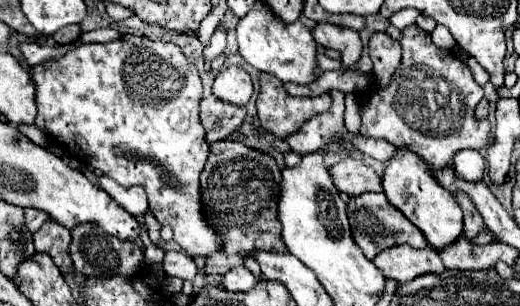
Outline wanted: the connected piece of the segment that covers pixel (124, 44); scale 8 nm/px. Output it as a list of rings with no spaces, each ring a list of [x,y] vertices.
[[[125,33],[119,39],[113,39],[109,43],[87,43],[87,45],[79,45],[77,49],[69,51],[65,57],[57,59],[57,61],[47,61],[47,63],[39,63],[33,67],[33,81],[37,85],[37,119],[35,125],[49,137],[53,137],[55,141],[63,143],[71,153],[71,157],[75,157],[77,161],[101,171],[103,175],[115,179],[119,185],[123,187],[131,187],[131,185],[141,185],[147,191],[149,197],[149,211],[157,217],[157,221],[161,225],[171,225],[173,227],[173,241],[181,245],[181,249],[195,257],[195,255],[211,255],[215,251],[219,251],[219,235],[215,235],[207,223],[203,223],[203,215],[201,215],[201,203],[199,203],[199,173],[203,171],[203,165],[207,161],[209,155],[209,143],[205,141],[205,131],[203,125],[199,121],[199,99],[201,99],[201,79],[197,69],[189,63],[189,59],[181,53],[181,49],[173,43],[161,43],[161,41],[151,41],[149,37],[141,37],[141,35],[131,35]]]

